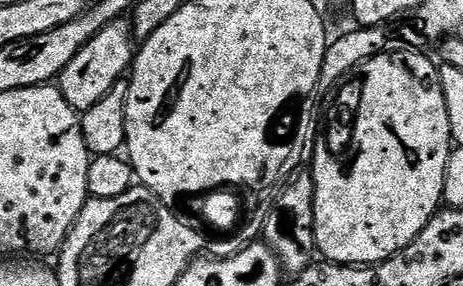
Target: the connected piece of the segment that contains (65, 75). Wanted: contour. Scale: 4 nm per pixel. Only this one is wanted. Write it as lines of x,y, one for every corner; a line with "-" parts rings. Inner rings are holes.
125,19
115,20
104,30
100,30
100,34
96,34
92,42
88,42
84,50
80,50
76,58
72,58
72,62
68,62
68,66
64,66
56,87
64,94
68,106
72,106
80,114
92,110
92,106
96,106
96,102
100,102
100,98
104,98
104,94
112,91
115,84
127,75
135,55
136,40
132,35
131,25

